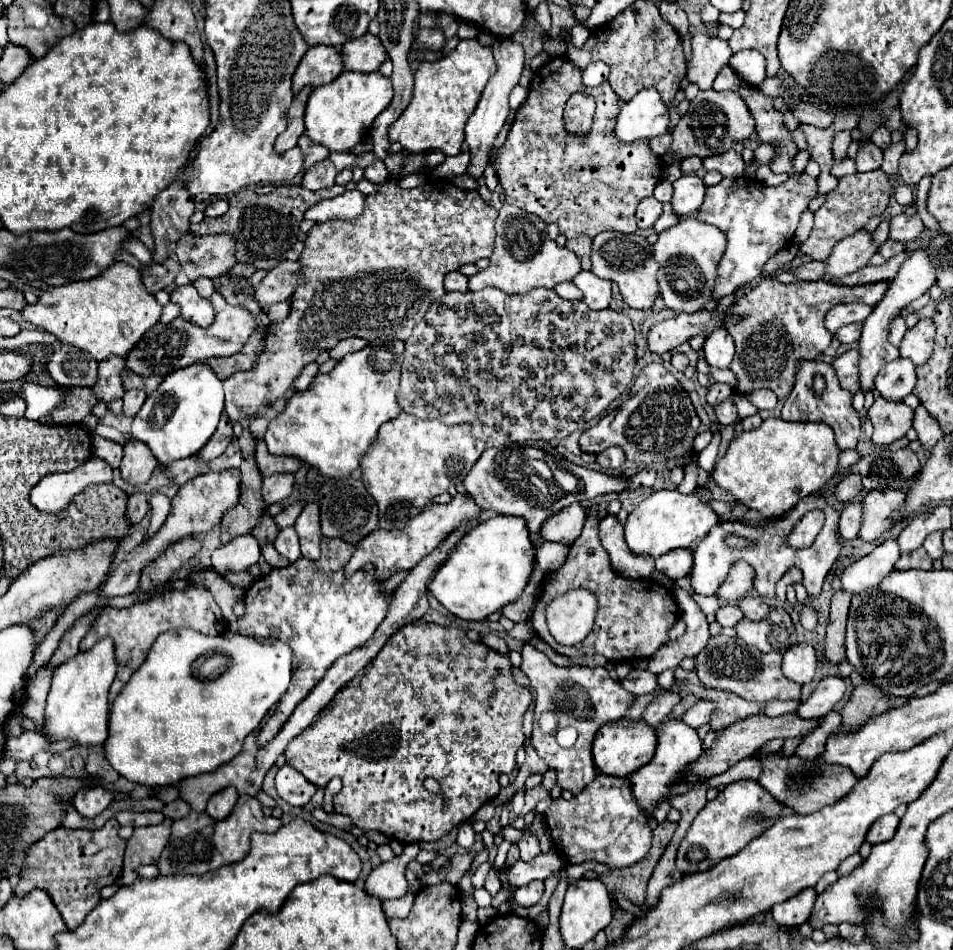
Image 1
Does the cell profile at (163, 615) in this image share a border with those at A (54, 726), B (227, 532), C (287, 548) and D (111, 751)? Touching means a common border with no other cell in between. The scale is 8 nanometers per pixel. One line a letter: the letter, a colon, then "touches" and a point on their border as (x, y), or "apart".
A: touches (114, 647)
B: apart
C: apart
D: touches (177, 628)

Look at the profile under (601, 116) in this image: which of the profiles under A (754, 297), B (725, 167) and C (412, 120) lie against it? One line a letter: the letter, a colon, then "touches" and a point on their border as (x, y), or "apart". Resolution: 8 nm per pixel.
A: apart
B: apart
C: apart

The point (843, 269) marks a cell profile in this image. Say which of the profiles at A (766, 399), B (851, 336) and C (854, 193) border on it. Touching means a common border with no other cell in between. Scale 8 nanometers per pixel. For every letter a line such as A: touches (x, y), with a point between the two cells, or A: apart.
A: apart
B: apart
C: touches (842, 239)

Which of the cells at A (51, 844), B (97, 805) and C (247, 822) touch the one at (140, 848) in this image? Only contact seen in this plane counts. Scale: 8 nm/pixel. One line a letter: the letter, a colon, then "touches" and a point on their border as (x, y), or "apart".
A: touches (123, 855)
B: apart
C: touches (161, 851)

